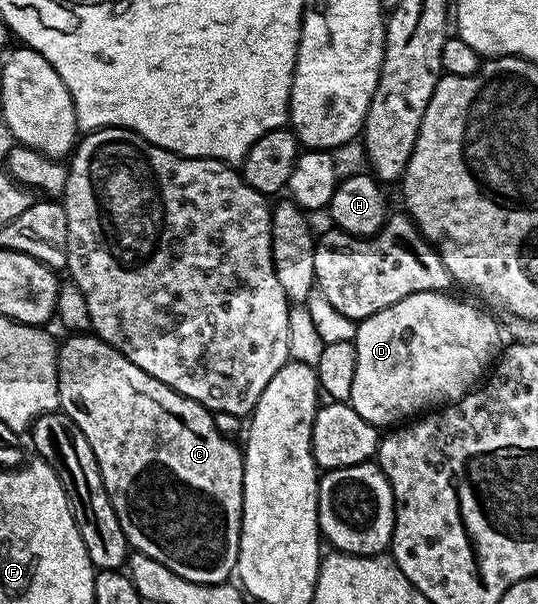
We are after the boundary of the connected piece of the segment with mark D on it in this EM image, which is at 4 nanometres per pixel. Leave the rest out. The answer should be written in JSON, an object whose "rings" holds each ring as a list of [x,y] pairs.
{"rings":[[[435,290],[411,294],[398,300],[398,304],[390,304],[390,308],[382,308],[382,312],[374,312],[374,316],[357,325],[354,341],[358,352],[358,368],[354,368],[350,405],[356,409],[358,416],[362,416],[362,420],[377,428],[395,427],[433,408],[459,402],[489,373],[502,350],[502,326],[490,315],[450,295]]]}

